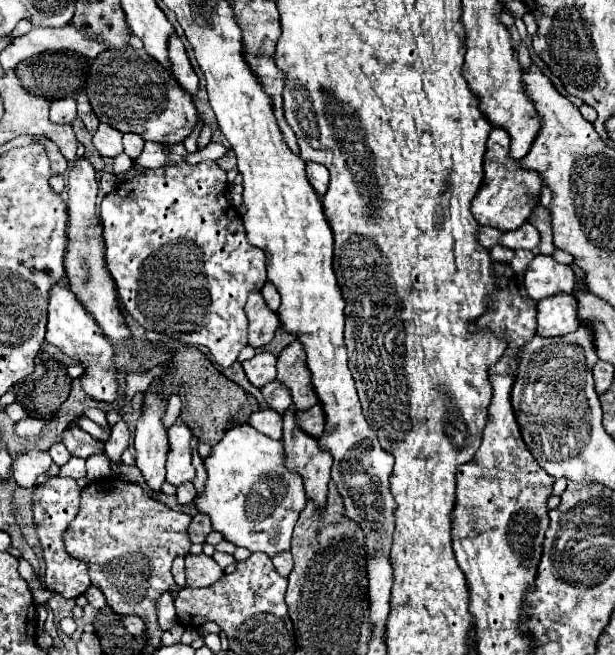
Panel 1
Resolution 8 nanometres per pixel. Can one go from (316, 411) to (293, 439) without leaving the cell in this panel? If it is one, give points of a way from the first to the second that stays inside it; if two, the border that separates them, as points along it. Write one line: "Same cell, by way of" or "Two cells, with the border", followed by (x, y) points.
Two cells, with the border (297, 411), (297, 425), (301, 428), (301, 431), (306, 431), (310, 436), (314, 436), (314, 438), (319, 439)

